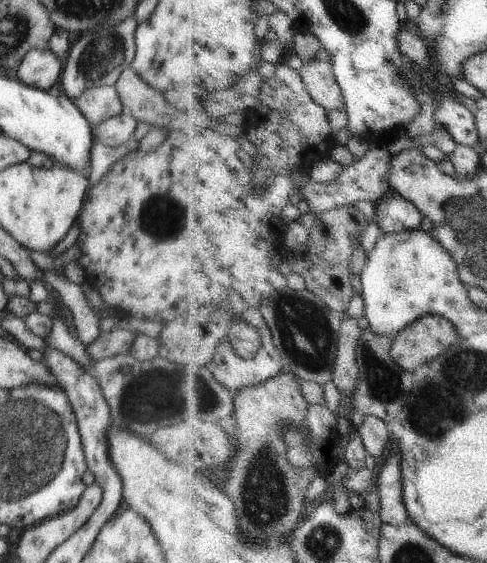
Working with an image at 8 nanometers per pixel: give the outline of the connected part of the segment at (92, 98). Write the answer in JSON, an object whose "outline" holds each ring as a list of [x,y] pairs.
{"outline":[[[93,85],[72,101],[91,127],[124,111],[115,86]]]}

